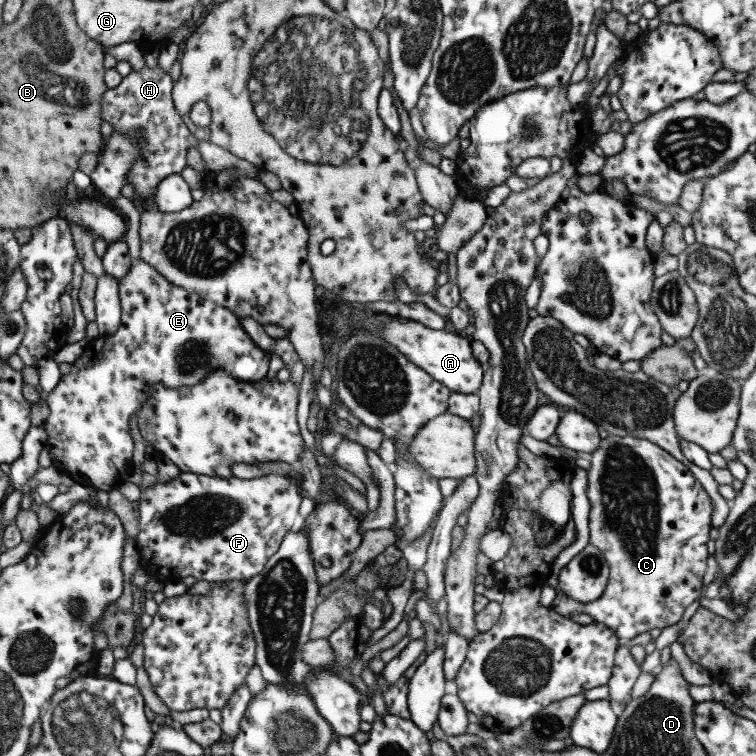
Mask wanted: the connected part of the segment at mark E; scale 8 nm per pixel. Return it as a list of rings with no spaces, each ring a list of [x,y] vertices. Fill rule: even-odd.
[[[134,258],[132,260],[130,273],[119,281],[119,298],[121,301],[122,318],[120,318],[117,332],[114,332],[113,335],[100,335],[92,341],[87,340],[82,355],[71,364],[70,371],[65,376],[61,376],[54,391],[48,393],[46,402],[50,409],[50,414],[43,425],[44,430],[48,434],[44,449],[48,450],[51,454],[54,466],[64,473],[68,473],[68,476],[72,477],[74,481],[85,487],[93,487],[94,489],[105,491],[110,491],[116,487],[120,481],[124,480],[130,467],[133,466],[134,441],[132,441],[130,418],[132,418],[132,414],[139,416],[139,411],[142,410],[142,406],[146,404],[146,398],[148,398],[148,392],[152,384],[164,384],[166,388],[194,386],[194,384],[200,384],[200,382],[204,381],[216,370],[222,370],[226,372],[226,375],[240,382],[258,382],[267,376],[271,360],[268,352],[264,352],[264,350],[250,338],[250,335],[244,331],[244,327],[238,322],[238,317],[234,313],[226,308],[217,306],[210,300],[203,300],[194,292],[188,292],[184,288],[175,286],[175,284],[163,278],[154,268],[144,263],[140,258]]]

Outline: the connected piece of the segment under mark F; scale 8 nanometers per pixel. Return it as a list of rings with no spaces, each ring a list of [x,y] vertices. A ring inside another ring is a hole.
[[[181,472],[168,482],[156,483],[140,492],[136,505],[140,531],[136,548],[141,557],[139,566],[148,576],[162,582],[193,576],[197,580],[221,583],[231,580],[247,581],[262,572],[268,559],[276,554],[286,533],[299,522],[299,507],[304,490],[292,476],[270,473],[252,479],[220,478]]]

